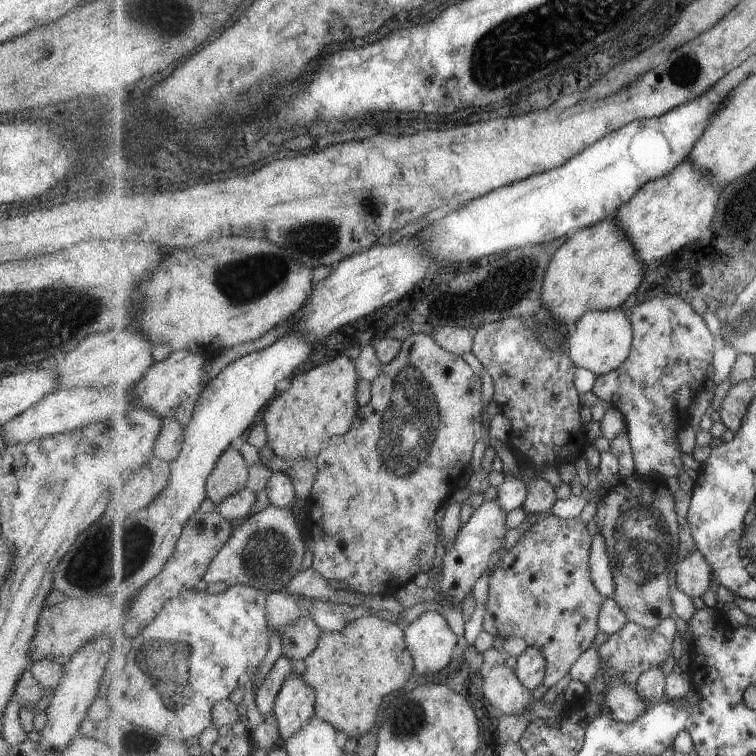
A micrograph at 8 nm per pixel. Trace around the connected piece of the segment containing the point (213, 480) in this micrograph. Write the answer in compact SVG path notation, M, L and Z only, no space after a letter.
M229 447L209 475L206 484L208 498L218 507L232 494L247 487L249 477L250 462L240 449Z

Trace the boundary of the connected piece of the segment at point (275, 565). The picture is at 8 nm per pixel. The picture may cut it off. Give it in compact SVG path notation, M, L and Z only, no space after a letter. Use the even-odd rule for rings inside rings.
M271 505L262 511L247 517L238 525L225 544L223 550L206 570L203 580L233 585L251 585L267 596L283 591L301 572L305 556L305 542L301 536L301 526L294 515L293 506L281 508Z

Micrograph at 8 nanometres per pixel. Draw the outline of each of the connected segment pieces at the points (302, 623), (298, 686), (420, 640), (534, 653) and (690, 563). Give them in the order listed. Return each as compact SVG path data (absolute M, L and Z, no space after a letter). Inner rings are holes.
M301 617L281 635L283 636L281 642L283 654L296 663L302 664L317 650L322 633L313 617Z
M297 672L286 678L277 697L274 712L280 736L287 742L316 716L316 690Z
M425 611L421 613L406 630L406 643L415 659L416 670L415 675L419 680L423 674L435 674L443 668L447 668L452 663L457 650L457 634L451 630L449 622L445 620L445 616L435 611Z
M529 647L519 658L517 658L516 675L521 684L528 689L535 690L544 684L547 676L547 661L544 652L537 647Z
M699 550L690 553L683 561L679 560L676 582L691 598L697 598L713 588L709 562Z

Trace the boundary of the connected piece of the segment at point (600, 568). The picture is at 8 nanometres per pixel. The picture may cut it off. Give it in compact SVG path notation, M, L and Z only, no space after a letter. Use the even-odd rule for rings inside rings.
M597 531L591 542L591 576L597 590L606 598L613 599L616 593L616 578L613 574L612 560L605 535Z

